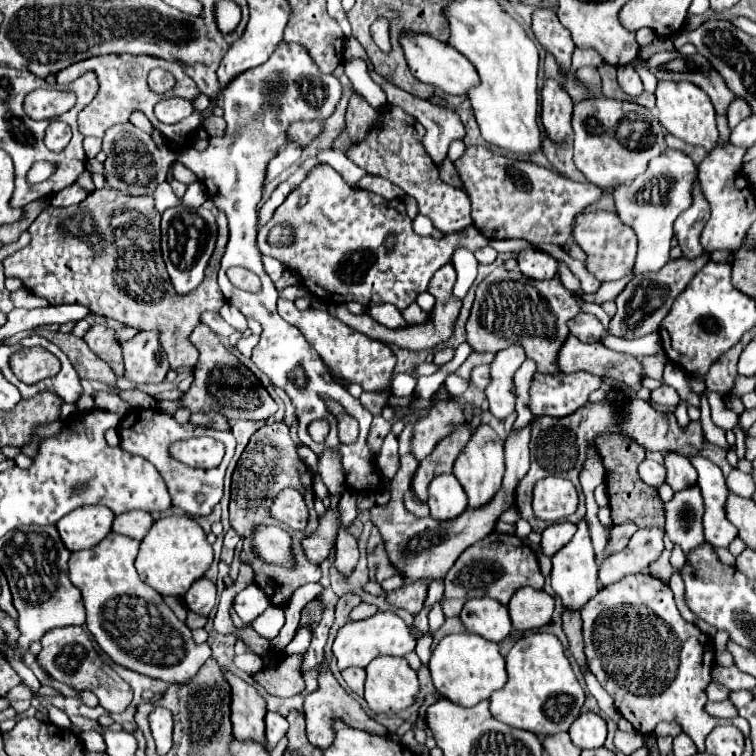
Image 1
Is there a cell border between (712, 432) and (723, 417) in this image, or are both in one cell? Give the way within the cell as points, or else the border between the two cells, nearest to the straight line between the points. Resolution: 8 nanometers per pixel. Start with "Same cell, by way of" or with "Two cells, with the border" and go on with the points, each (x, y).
Two cells, with the border (701, 394), (704, 394), (705, 398), (707, 398), (710, 411), (712, 412), (712, 421), (727, 432)

